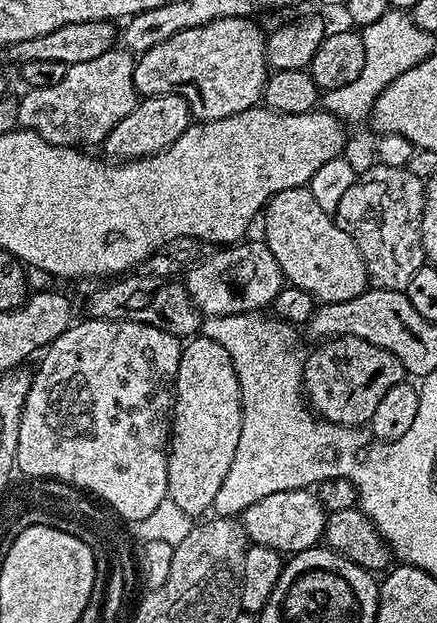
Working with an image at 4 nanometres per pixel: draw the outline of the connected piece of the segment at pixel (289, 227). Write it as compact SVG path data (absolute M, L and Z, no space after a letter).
M308 186L283 189L272 195L263 208L264 219L263 242L271 249L271 257L279 261L282 275L292 286L311 293L314 300L321 303L351 301L351 297L359 297L370 286L369 274L365 271L365 262L355 241L339 226L336 218L325 212L322 206L315 201Z

